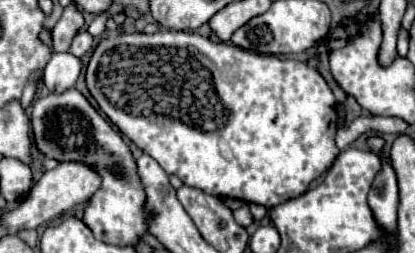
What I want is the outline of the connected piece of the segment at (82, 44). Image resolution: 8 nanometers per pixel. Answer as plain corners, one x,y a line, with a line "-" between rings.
79,31
73,39
73,45
71,45
71,53
77,55
77,57
83,57
87,51
93,49
93,35
89,31

